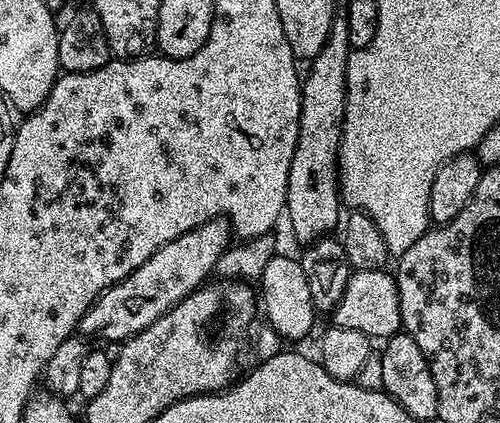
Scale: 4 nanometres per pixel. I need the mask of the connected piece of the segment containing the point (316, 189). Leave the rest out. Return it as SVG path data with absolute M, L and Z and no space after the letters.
M338 16L332 21L330 36L322 44L322 52L307 63L308 74L303 75L300 91L300 131L298 144L294 148L294 160L290 160L290 180L286 192L286 222L292 225L292 234L303 244L311 244L320 238L329 237L332 230L341 225L340 206L342 207L342 182L338 177L340 156L340 139L344 136L344 101L346 100L346 68L348 67L348 19Z

